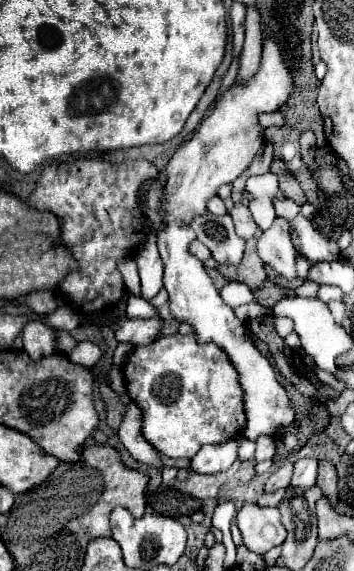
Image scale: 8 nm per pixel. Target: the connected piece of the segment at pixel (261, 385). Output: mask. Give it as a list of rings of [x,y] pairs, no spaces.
[[[274,39],[266,41],[264,43],[264,49],[262,49],[262,65],[260,65],[260,71],[246,83],[246,85],[232,85],[224,95],[222,99],[218,101],[216,109],[212,111],[210,117],[206,117],[202,121],[202,125],[194,131],[192,139],[172,157],[172,161],[168,163],[168,167],[164,169],[164,173],[168,175],[168,183],[166,183],[166,191],[164,191],[164,207],[166,207],[166,213],[168,213],[168,223],[166,227],[158,233],[158,253],[160,253],[160,259],[164,263],[164,289],[168,291],[168,299],[170,299],[170,313],[176,321],[180,323],[190,323],[192,325],[192,331],[196,335],[196,339],[204,345],[204,343],[216,343],[226,355],[228,359],[232,361],[234,369],[238,371],[238,381],[240,381],[240,387],[244,389],[244,411],[246,411],[246,427],[244,427],[244,437],[250,439],[250,441],[256,441],[260,435],[276,435],[280,429],[288,429],[294,425],[294,419],[296,419],[296,413],[292,409],[292,403],[290,403],[290,397],[286,395],[284,387],[278,383],[276,379],[276,373],[270,365],[270,361],[256,349],[256,345],[252,343],[252,339],[248,339],[246,335],[246,327],[244,323],[234,315],[234,309],[228,307],[220,293],[216,291],[212,279],[208,277],[204,265],[200,263],[200,259],[196,259],[190,251],[188,251],[188,245],[196,239],[196,235],[192,233],[192,229],[188,229],[192,217],[200,215],[206,211],[206,201],[210,197],[216,195],[216,189],[224,183],[234,183],[246,169],[248,165],[252,163],[254,155],[258,153],[258,149],[262,147],[262,127],[258,125],[258,119],[256,115],[266,111],[266,113],[274,113],[286,99],[288,95],[292,93],[292,75],[290,75],[290,69],[286,67],[284,59],[282,59],[282,53],[280,53],[280,47]]]

